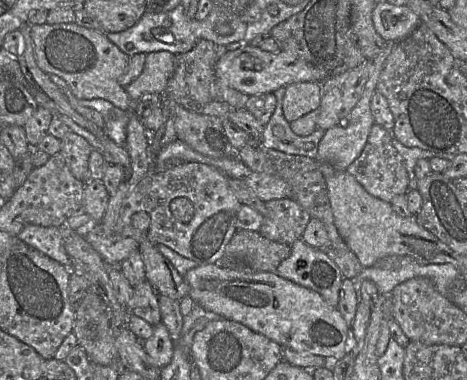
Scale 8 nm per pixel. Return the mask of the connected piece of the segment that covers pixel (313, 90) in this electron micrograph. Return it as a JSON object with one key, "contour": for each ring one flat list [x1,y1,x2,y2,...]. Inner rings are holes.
{"contour":[[297,82,285,87,283,114,290,123,314,111,321,103,321,83]]}

